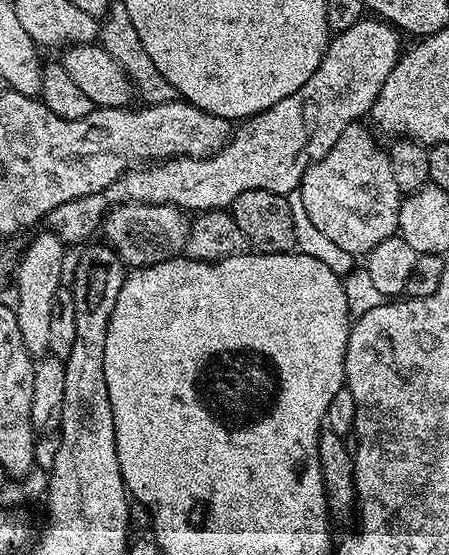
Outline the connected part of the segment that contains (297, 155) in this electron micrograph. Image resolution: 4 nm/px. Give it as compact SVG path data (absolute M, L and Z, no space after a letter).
M379 18L359 20L350 26L350 30L337 32L329 39L322 62L318 62L318 70L314 70L314 74L310 74L310 78L306 78L306 82L302 82L294 94L282 98L282 102L274 102L274 106L265 112L248 117L237 127L240 128L237 132L235 129L231 133L228 143L213 156L178 156L151 166L133 166L106 190L57 205L48 213L47 223L53 224L49 225L65 245L72 246L86 239L95 228L97 231L109 209L118 204L174 204L181 210L197 208L195 211L201 214L212 209L227 209L234 198L238 198L238 194L246 194L246 190L270 190L288 197L299 189L300 179L309 164L330 154L334 142L338 142L338 138L342 138L352 124L371 113L386 78L390 78L390 70L396 68L396 61L402 55L399 38L397 31Z

